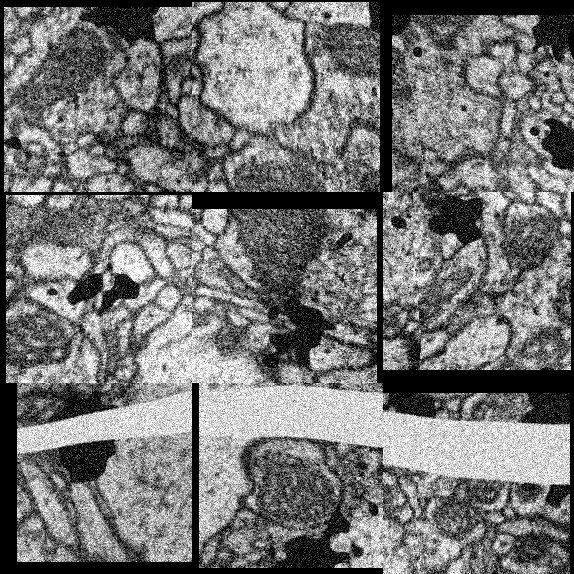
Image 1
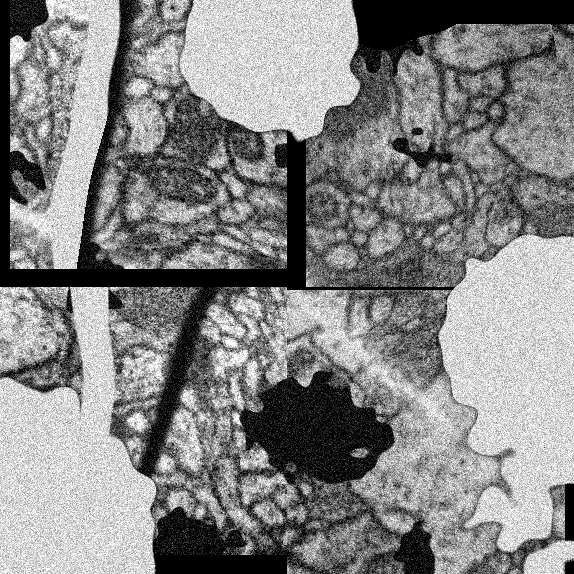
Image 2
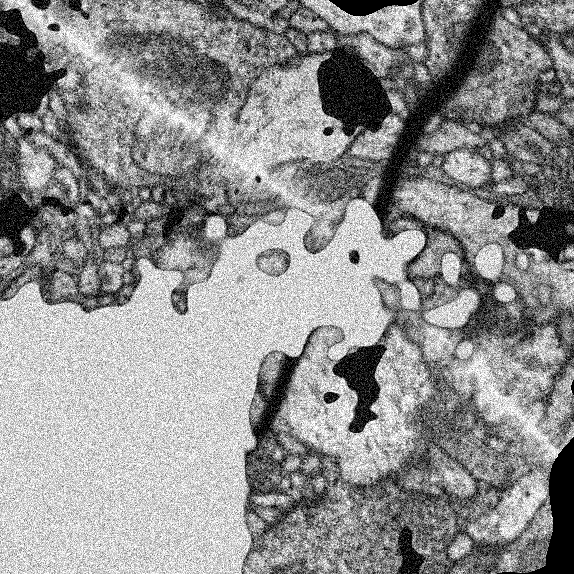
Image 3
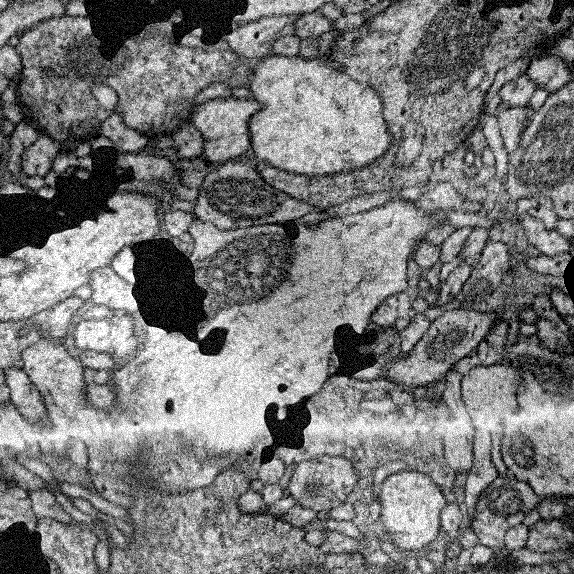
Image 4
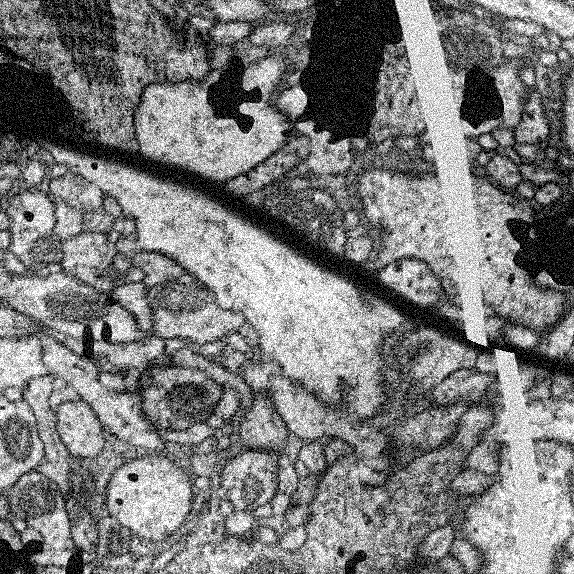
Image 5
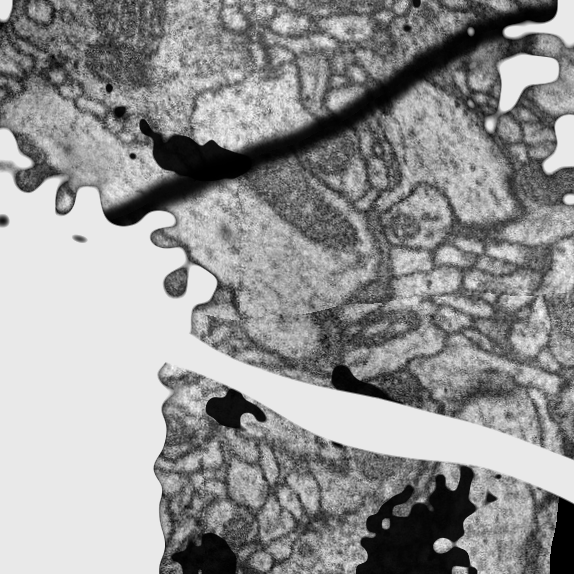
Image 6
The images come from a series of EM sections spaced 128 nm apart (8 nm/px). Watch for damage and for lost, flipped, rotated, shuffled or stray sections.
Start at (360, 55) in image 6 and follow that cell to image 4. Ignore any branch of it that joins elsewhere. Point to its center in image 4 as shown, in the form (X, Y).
(61, 58)

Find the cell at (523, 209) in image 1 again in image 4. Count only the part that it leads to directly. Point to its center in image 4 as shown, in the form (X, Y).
(493, 349)

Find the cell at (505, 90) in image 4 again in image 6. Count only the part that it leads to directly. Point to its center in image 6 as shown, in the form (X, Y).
(69, 89)

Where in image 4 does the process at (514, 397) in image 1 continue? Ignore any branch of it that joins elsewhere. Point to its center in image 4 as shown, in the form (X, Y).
(551, 382)

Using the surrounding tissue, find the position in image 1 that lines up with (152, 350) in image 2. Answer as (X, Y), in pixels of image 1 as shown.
(399, 136)

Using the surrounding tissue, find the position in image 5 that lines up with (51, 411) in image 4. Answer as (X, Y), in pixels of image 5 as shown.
(540, 412)

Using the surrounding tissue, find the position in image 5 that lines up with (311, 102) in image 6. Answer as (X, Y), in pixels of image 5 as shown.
(249, 107)

